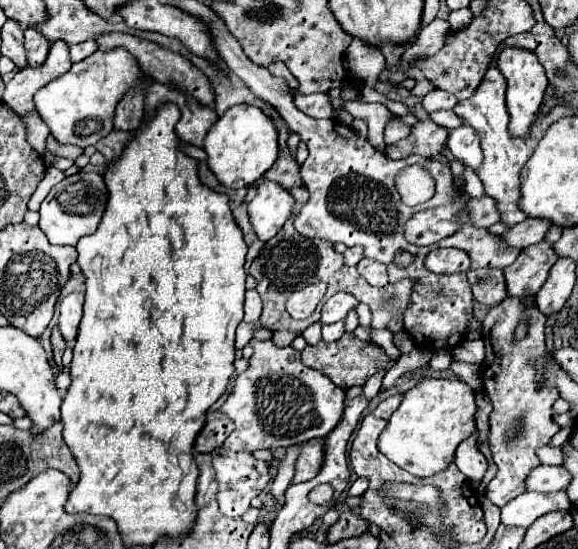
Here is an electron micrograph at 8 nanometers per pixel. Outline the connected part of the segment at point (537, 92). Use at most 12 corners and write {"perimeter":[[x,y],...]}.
{"perimeter":[[504,48],[508,132],[526,138],[546,92],[538,58]]}

